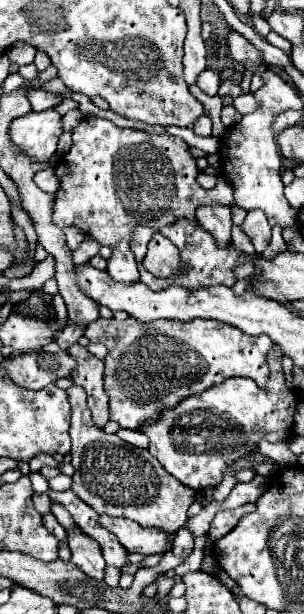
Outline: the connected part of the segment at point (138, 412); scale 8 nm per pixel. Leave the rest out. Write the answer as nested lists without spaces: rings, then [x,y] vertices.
[[[132,316],[122,322],[116,318],[98,318],[92,324],[84,326],[84,336],[90,342],[104,344],[108,350],[104,358],[104,392],[110,398],[110,420],[128,430],[138,430],[140,424],[148,420],[158,420],[164,408],[174,408],[178,400],[200,394],[232,376],[252,378],[260,388],[264,388],[268,382],[266,352],[272,348],[272,340],[268,340],[268,336],[248,336],[240,328],[218,320],[196,318],[184,324],[172,320],[154,320],[150,324],[142,324]]]

